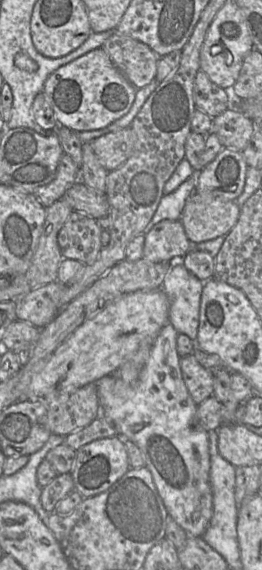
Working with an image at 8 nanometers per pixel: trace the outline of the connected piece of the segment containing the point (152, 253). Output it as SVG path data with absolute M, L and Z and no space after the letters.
M163 220L145 235L143 257L151 262L184 258L189 251L190 240L180 220Z

